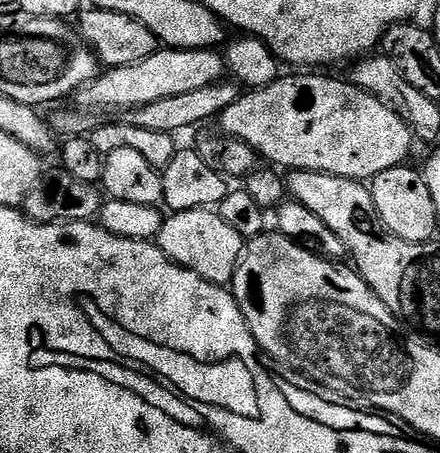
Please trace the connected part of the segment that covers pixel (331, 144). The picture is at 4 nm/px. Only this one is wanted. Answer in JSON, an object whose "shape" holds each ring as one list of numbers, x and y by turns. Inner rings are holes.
{"shape":[[324,73,285,74,269,87,249,90,240,100,219,116,223,134,232,135,249,143,269,164,281,163,292,171,321,171,343,179,371,181,378,173,394,169,405,162,412,151,414,136,409,120,404,119,393,107,374,97,351,81,327,79]]}

